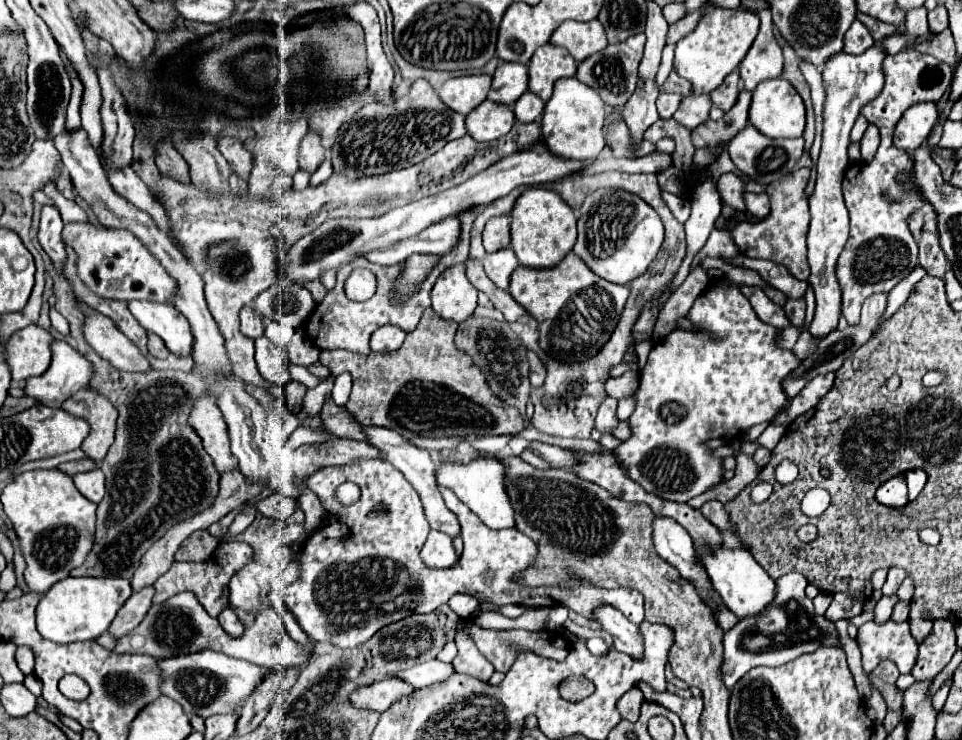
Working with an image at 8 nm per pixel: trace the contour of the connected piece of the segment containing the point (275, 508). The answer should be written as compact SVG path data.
M273 493L273 495L269 495L269 497L265 497L257 503L257 511L261 515L281 519L281 521L291 517L295 507L297 507L297 499L295 497L285 497L281 493Z

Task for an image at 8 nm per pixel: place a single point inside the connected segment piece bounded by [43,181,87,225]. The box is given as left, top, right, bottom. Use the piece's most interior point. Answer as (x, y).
(70, 212)

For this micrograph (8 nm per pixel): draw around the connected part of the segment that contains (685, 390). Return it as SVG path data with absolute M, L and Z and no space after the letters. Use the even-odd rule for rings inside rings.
M721 281L717 285L711 283L695 299L689 319L705 331L671 331L651 349L635 393L637 409L629 417L631 437L611 451L621 467L627 469L631 481L641 485L647 493L675 503L687 503L723 481L723 459L711 455L707 441L723 435L741 437L751 425L771 421L777 409L785 405L785 397L781 393L783 377L801 365L793 351L785 351L775 345L777 329L757 319L749 301L737 287L723 287Z

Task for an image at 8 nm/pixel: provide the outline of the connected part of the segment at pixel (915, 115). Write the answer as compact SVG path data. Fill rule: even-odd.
M935 103L913 105L911 109L907 109L907 113L903 113L899 127L895 129L893 143L899 149L905 149L909 153L915 151L929 137L931 129L937 123L937 117L939 117L939 111Z

